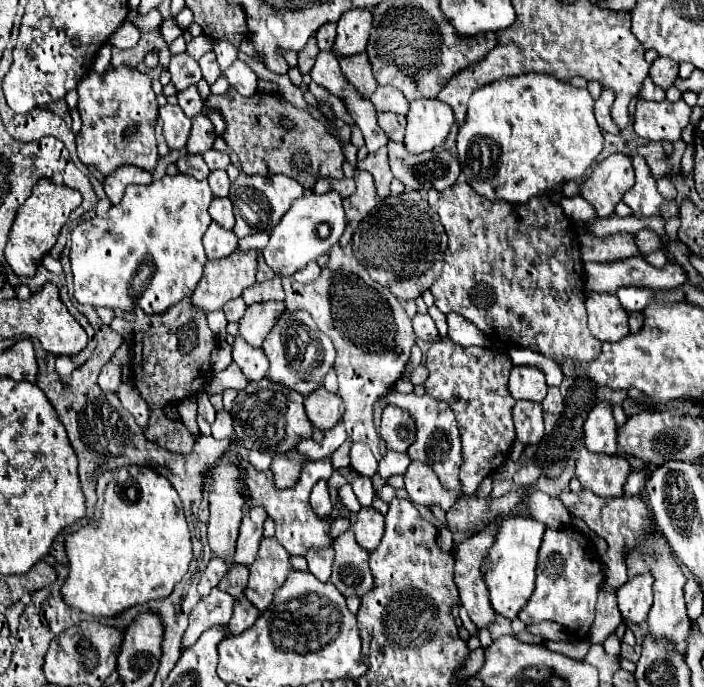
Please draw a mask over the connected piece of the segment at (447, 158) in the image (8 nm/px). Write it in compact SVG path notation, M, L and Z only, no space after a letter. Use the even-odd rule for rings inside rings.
M389 141L389 165L395 175L407 189L443 191L451 187L459 173L459 161L449 151L427 151L421 155L409 153L403 143Z

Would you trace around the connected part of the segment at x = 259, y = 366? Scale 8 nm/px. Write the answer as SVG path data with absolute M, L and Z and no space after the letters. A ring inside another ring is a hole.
M243 337L235 339L233 361L241 367L241 371L245 373L245 377L249 381L259 381L259 379L267 377L269 359L265 357L263 349L255 349L255 347L247 345L247 341Z

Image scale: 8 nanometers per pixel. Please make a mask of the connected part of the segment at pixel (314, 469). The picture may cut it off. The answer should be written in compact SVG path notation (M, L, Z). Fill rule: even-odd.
M331 457L325 459L317 459L311 461L303 467L301 477L297 481L295 487L291 489L275 489L273 487L273 479L271 479L271 471L257 471L253 465L245 463L247 469L247 485L249 485L249 495L251 495L251 505L263 505L267 509L267 515L275 519L275 537L281 541L281 545L291 553L291 555L301 555L305 557L307 553L307 563L309 563L309 571L319 579L319 581L329 581L331 575L331 565L333 565L333 549L327 549L333 545L333 537L331 537L331 523L335 521L333 517L317 517L313 513L313 507L309 505L309 493L311 487L319 481L319 479L329 479L333 473L333 465L331 465Z

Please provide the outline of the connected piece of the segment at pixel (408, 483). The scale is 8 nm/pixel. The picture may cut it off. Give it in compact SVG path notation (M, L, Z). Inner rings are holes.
M411 461L409 469L405 471L405 489L413 503L425 505L425 507L441 507L443 511L449 511L451 505L457 501L457 495L453 491L441 489L441 483L433 469L429 465L421 465L417 461Z

